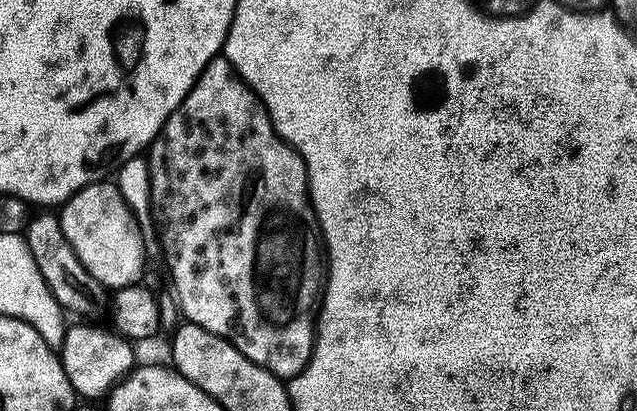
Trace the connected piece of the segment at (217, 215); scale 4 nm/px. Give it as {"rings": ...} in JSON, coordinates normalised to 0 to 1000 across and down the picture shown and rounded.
{"rings":[[[345,134],[336,139],[328,156],[316,173],[316,182],[303,202],[303,212],[290,231],[290,241],[275,263],[272,280],[265,280],[265,290],[256,302],[256,316],[246,326],[243,341],[234,355],[234,375],[229,384],[231,414],[234,416],[234,445],[237,448],[237,513],[240,521],[240,540],[250,555],[250,586],[256,594],[256,625],[262,633],[262,655],[268,662],[268,684],[275,691],[273,720],[278,725],[279,749],[289,762],[292,779],[301,791],[314,791],[322,796],[322,805],[328,805],[334,815],[350,820],[359,835],[366,835],[366,844],[372,844],[372,854],[378,854],[378,864],[385,864],[391,873],[397,873],[397,883],[403,883],[410,893],[416,893],[422,905],[430,908],[440,922],[455,922],[465,917],[469,905],[482,891],[482,878],[488,869],[488,849],[495,842],[495,805],[498,798],[498,754],[504,742],[504,715],[510,701],[510,616],[504,603],[504,569],[501,564],[501,543],[495,533],[495,513],[488,506],[488,474],[482,455],[482,409],[473,387],[473,377],[466,365],[451,350],[438,324],[429,309],[425,282],[419,275],[419,263],[408,246],[405,231],[397,224],[391,209],[383,202],[381,190],[370,178],[356,146],[355,136]]]}

